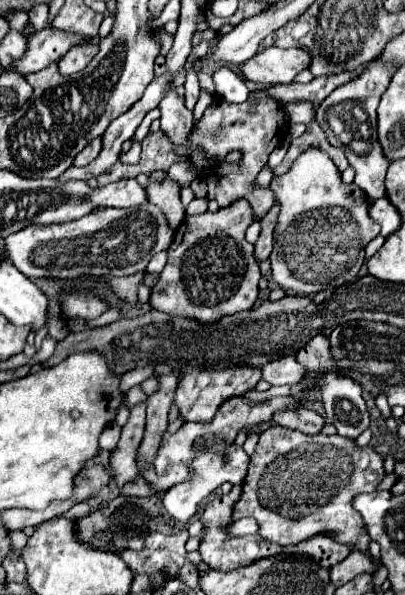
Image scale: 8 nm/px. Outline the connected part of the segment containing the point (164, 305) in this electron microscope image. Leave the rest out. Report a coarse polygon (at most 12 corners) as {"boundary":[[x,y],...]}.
{"boundary":[[244,198],[186,216],[150,296],[214,322],[260,280]]}

